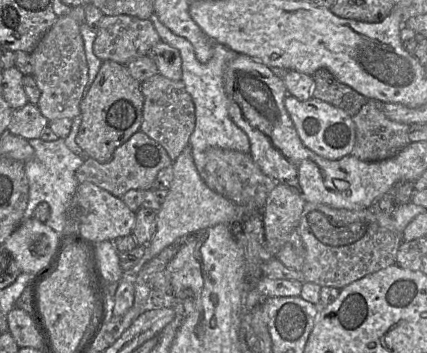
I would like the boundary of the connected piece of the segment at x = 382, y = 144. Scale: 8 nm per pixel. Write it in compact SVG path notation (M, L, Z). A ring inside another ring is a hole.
M368 99L352 119L356 140L351 155L364 162L392 158L410 142L409 125L389 119L380 101Z

